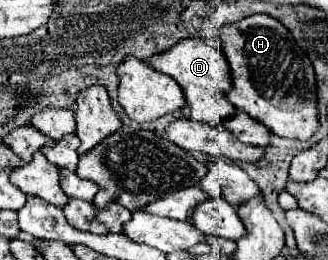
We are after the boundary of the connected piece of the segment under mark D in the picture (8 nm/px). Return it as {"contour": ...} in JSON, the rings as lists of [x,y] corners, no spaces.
{"contour":[[[203,39],[179,41],[169,51],[165,51],[157,57],[151,57],[149,65],[155,71],[173,77],[181,85],[185,99],[187,99],[187,105],[191,107],[191,119],[193,121],[223,123],[225,117],[233,117],[235,107],[227,99],[227,91],[233,85],[231,83],[231,69],[229,69],[227,57],[223,55],[223,51],[219,47],[207,45]]]}

